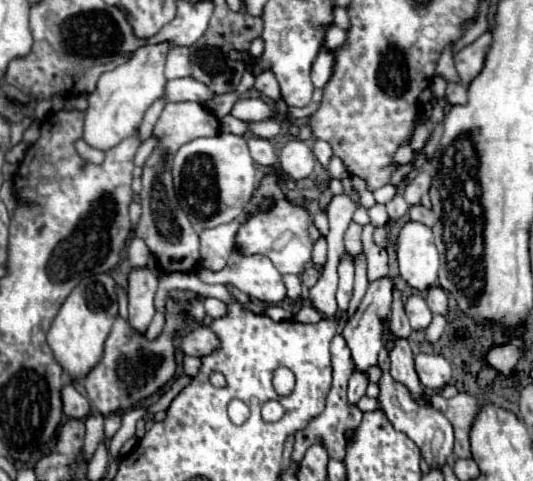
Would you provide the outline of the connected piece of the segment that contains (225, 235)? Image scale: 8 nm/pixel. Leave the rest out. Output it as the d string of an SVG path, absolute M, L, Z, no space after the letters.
M234 219L232 223L226 223L226 225L218 225L214 229L204 229L200 233L200 265L202 267L212 271L224 269L228 255L234 251L236 227L240 227L240 219Z

